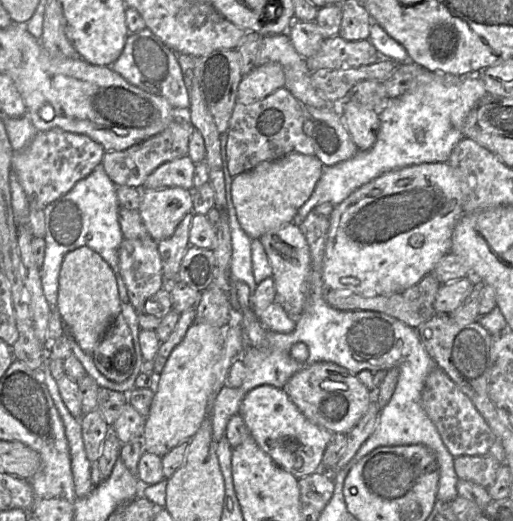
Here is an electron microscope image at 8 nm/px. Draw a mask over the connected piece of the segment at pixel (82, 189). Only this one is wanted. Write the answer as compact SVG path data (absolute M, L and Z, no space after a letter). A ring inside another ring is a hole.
M100 165L87 177L79 180L69 192L48 204L43 209L45 216L45 254L43 265L40 267L40 276L44 295L49 305L55 307L58 298L58 278L61 264L64 256L69 251L86 246L98 253L103 260L108 263L116 278L121 301L121 314L130 329L133 339L136 359L131 375L120 383L107 379L96 368L91 355L85 353L79 347L66 327L65 334L68 334L71 353L81 362L86 374L92 377L100 388L108 388L117 392L128 393L135 387L135 380L141 372L144 358L138 340L138 334L141 328L138 324L136 310L129 301L127 290L119 271L118 250L123 240L123 235L118 222L118 211L119 204L116 195L116 186Z

